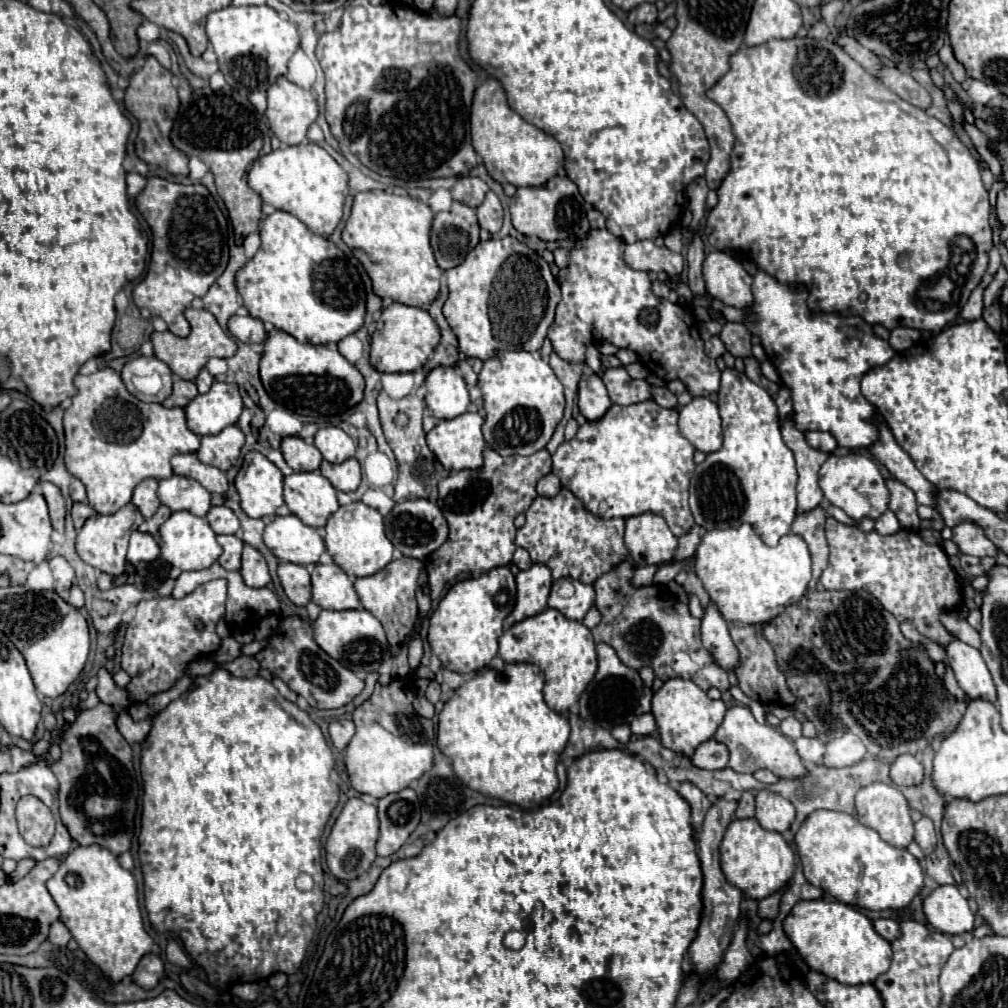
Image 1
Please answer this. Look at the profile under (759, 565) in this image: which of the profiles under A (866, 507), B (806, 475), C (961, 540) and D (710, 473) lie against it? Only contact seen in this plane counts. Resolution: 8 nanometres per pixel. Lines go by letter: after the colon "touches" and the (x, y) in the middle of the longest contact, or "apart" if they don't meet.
A: apart
B: apart
C: apart
D: touches (753, 531)

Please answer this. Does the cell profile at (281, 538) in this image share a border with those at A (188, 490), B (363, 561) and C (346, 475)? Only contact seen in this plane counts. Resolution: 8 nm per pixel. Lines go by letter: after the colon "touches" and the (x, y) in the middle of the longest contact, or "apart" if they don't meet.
A: apart
B: touches (323, 541)
C: apart

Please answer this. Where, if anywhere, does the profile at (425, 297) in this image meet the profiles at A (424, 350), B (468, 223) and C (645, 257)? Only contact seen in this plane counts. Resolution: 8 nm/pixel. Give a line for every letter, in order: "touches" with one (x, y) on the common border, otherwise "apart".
A: touches (404, 303)
B: touches (431, 246)
C: apart

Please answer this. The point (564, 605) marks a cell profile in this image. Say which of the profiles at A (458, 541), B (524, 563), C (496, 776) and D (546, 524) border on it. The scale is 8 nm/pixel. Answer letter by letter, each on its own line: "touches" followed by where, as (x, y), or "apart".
A: apart
B: apart
C: apart
D: touches (583, 583)

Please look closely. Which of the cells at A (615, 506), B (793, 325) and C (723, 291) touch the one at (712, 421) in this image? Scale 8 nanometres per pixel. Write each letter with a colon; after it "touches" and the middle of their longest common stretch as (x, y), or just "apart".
A: touches (681, 433)
B: apart
C: apart

